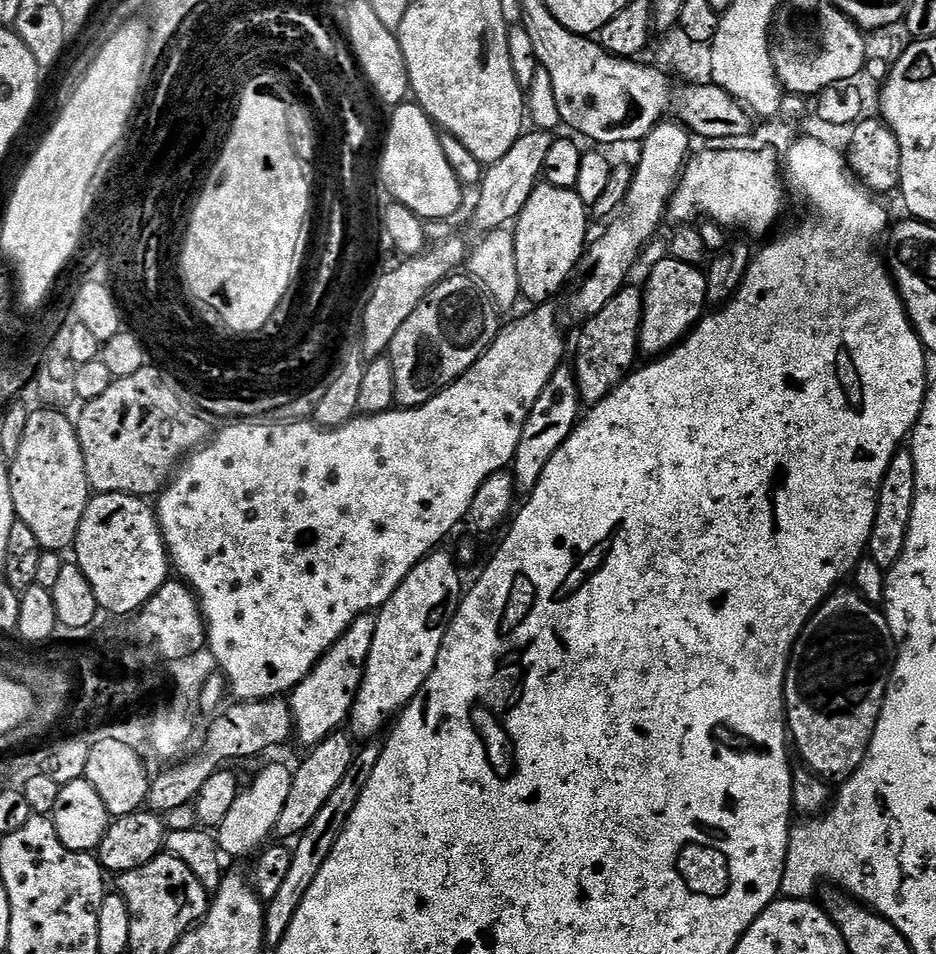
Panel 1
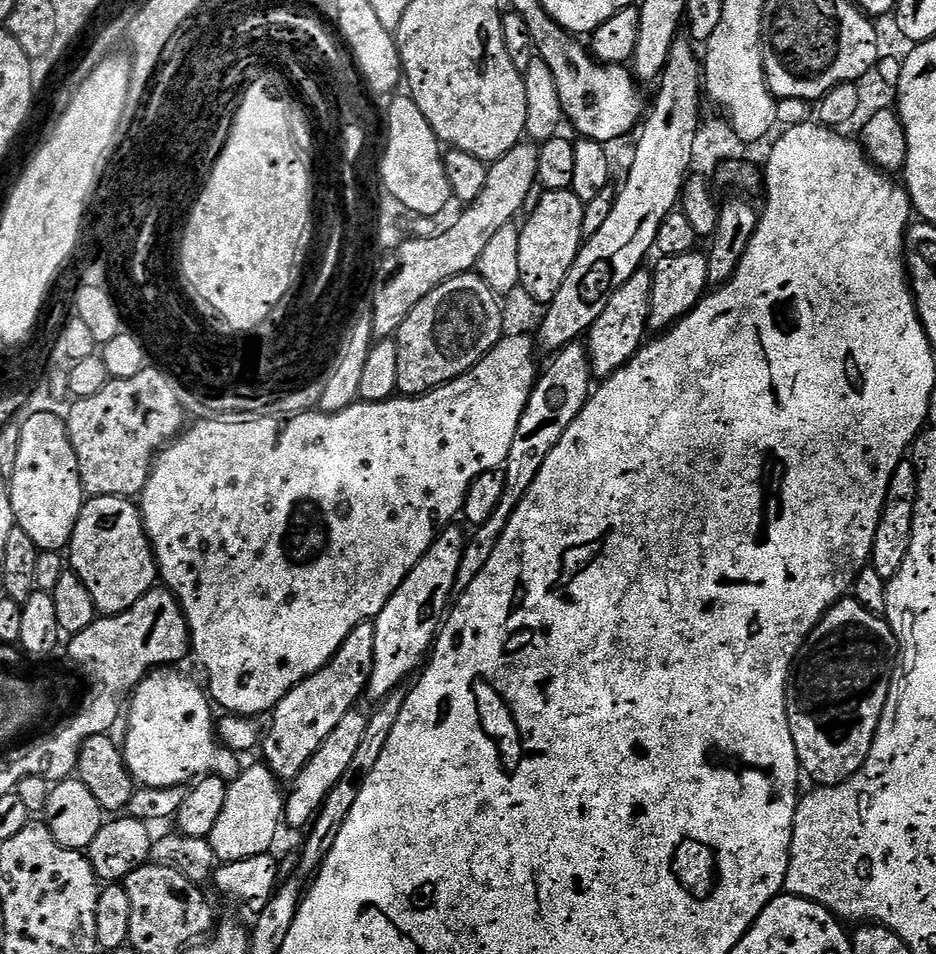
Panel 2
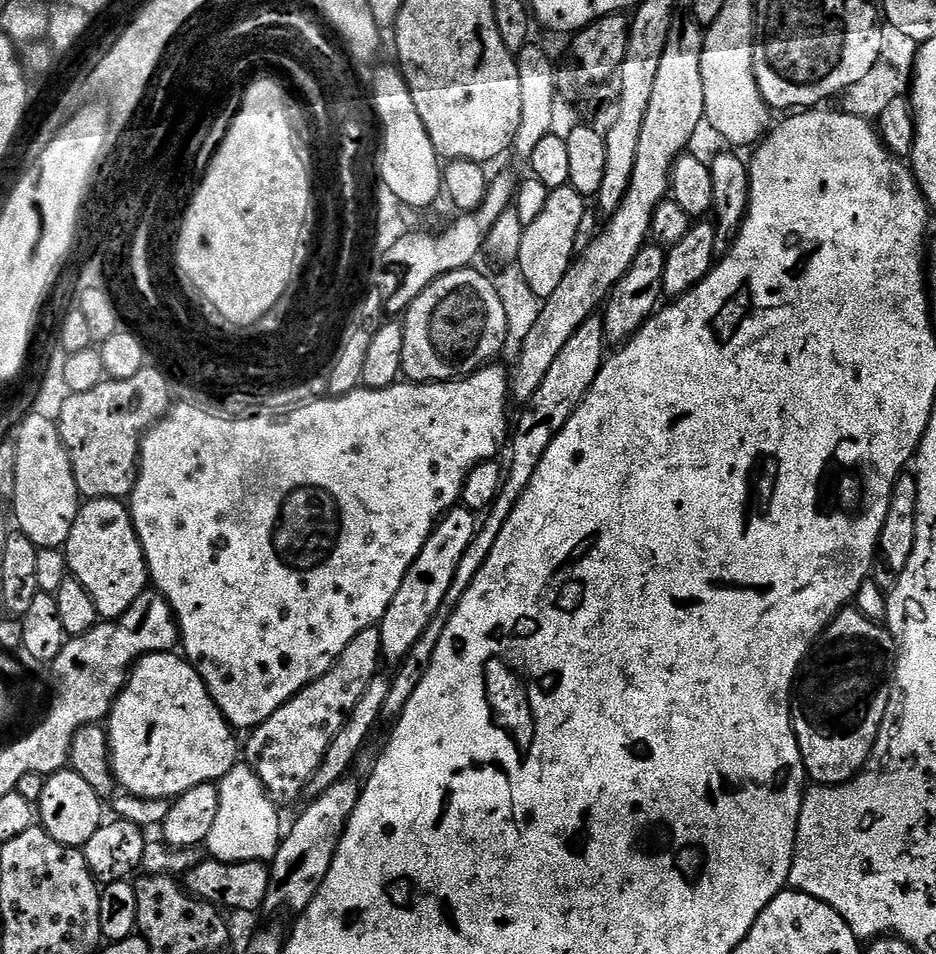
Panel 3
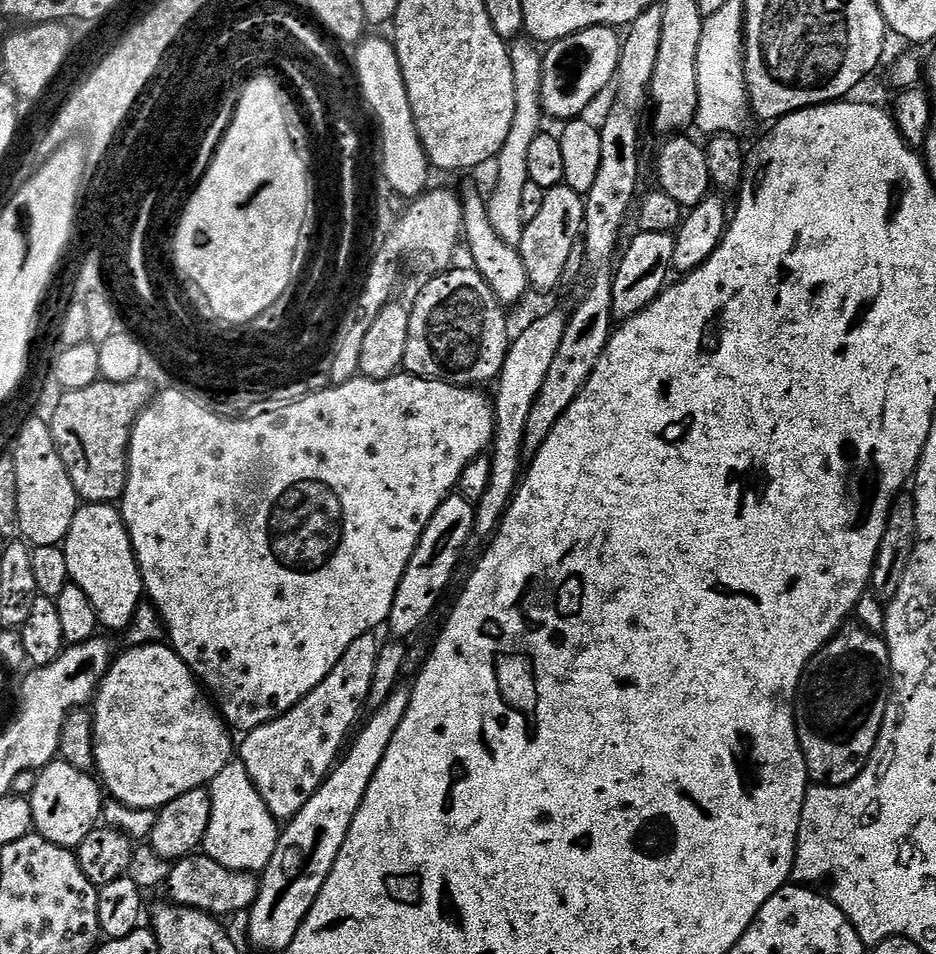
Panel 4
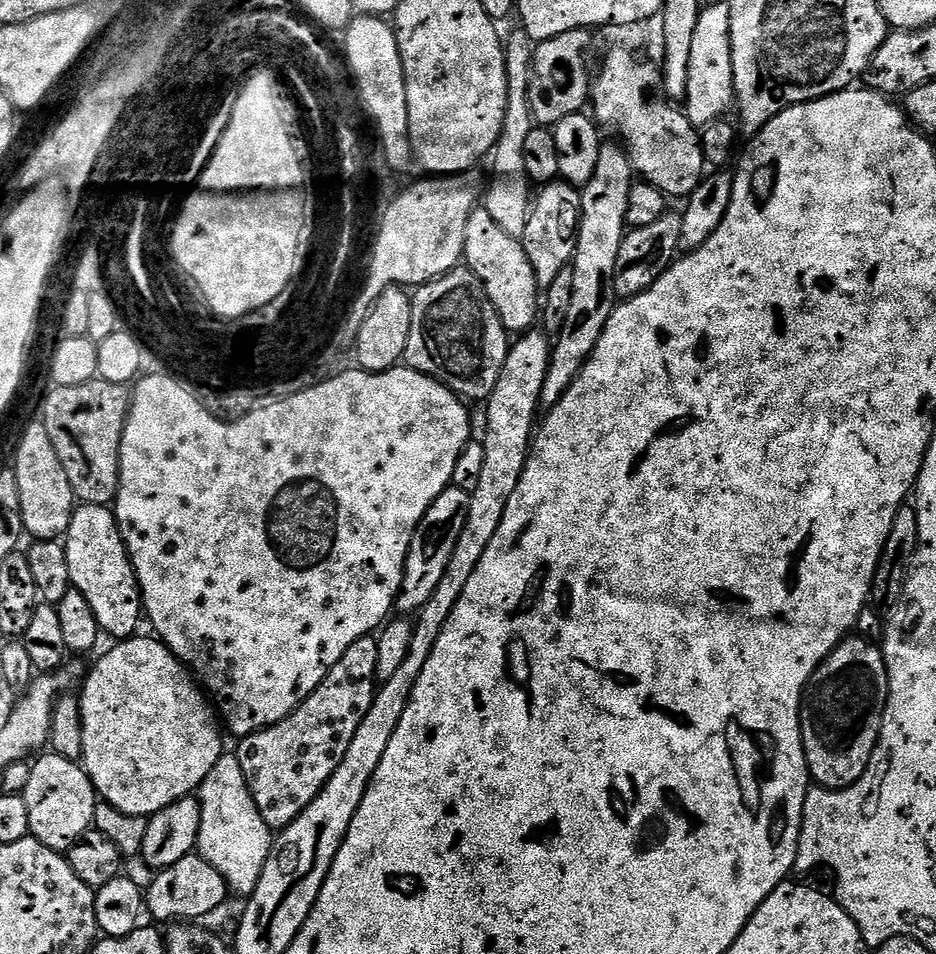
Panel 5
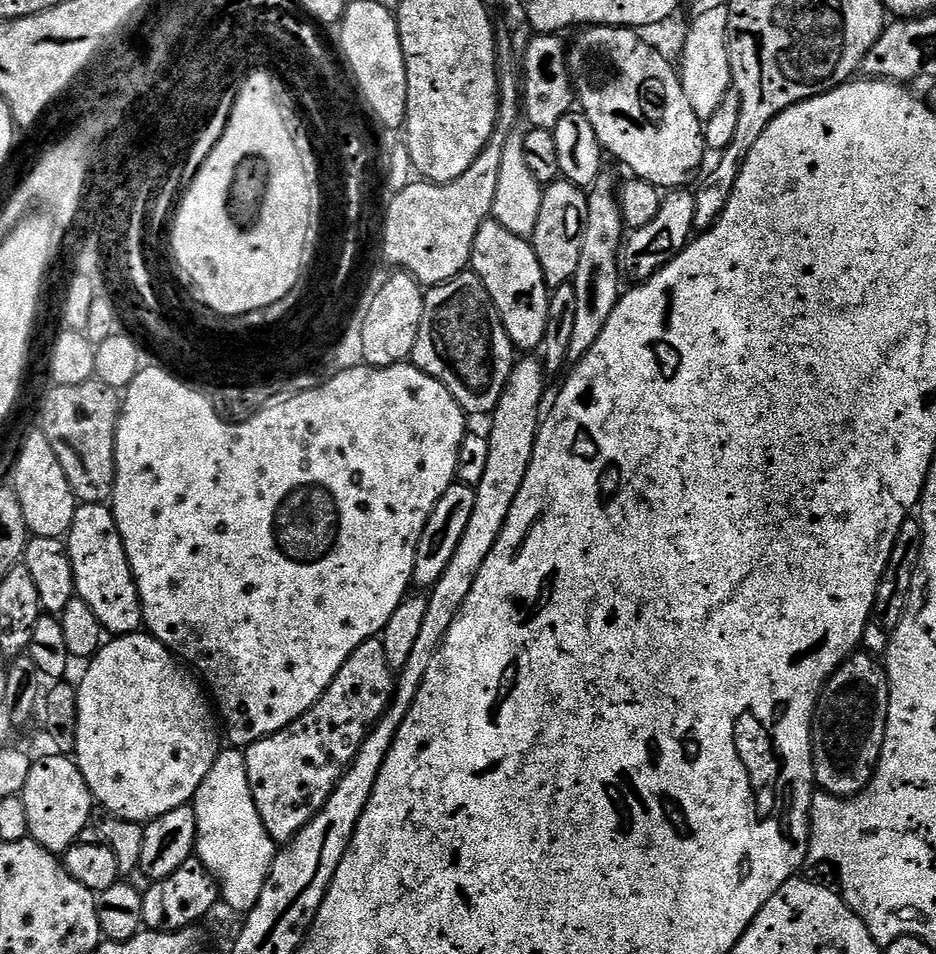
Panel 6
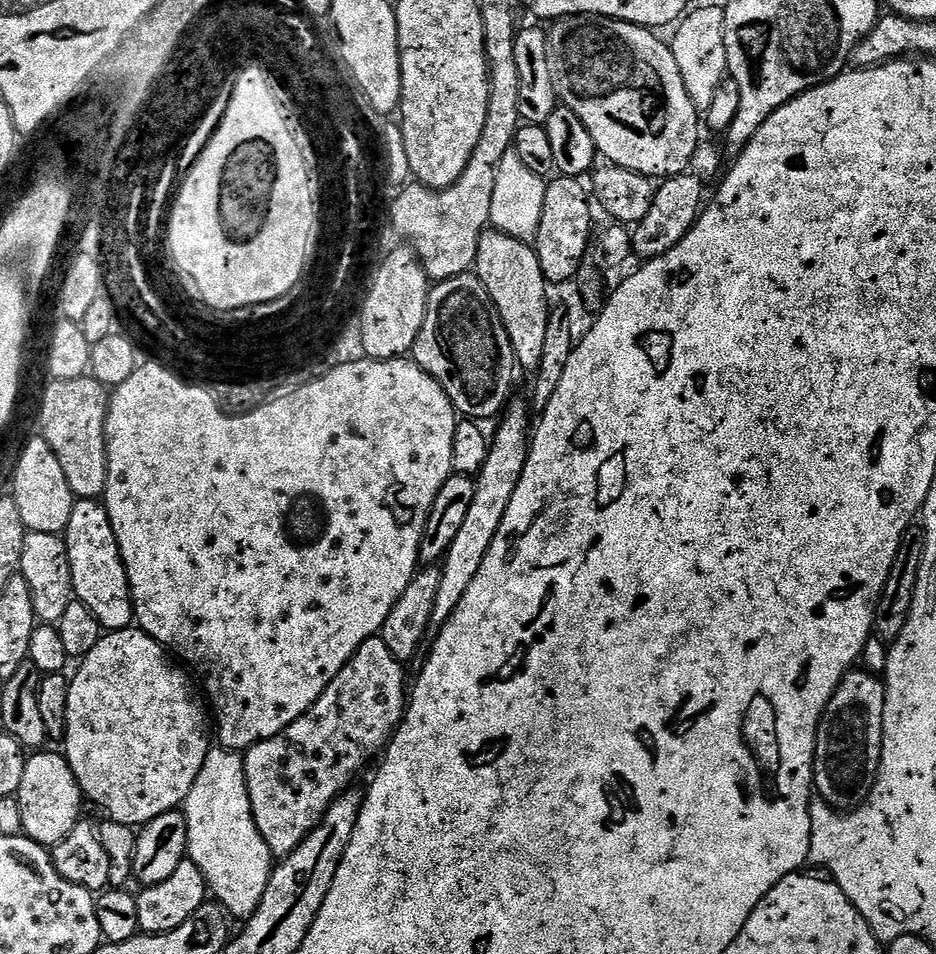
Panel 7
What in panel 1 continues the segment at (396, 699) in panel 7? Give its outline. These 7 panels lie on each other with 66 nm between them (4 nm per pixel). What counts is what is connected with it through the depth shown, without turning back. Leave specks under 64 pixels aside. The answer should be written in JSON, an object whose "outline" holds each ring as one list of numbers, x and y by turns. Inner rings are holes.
{"outline":[[359,616,347,630,326,650,319,662,310,670,308,677,297,684,290,693,290,707,295,739,307,746,315,746,331,736,349,719,356,701,356,692,364,677,366,662,370,656,370,646,374,646,376,616]]}

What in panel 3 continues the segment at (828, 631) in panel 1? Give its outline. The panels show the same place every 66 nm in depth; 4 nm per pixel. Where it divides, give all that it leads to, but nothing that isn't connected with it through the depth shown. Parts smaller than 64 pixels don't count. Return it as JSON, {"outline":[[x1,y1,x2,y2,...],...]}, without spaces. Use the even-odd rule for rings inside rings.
{"outline":[[849,606,825,626,824,633,812,645,792,690,792,729,809,781,820,786,844,784,861,772,872,757,882,718,886,718,893,679,894,648,883,623,866,618]]}

